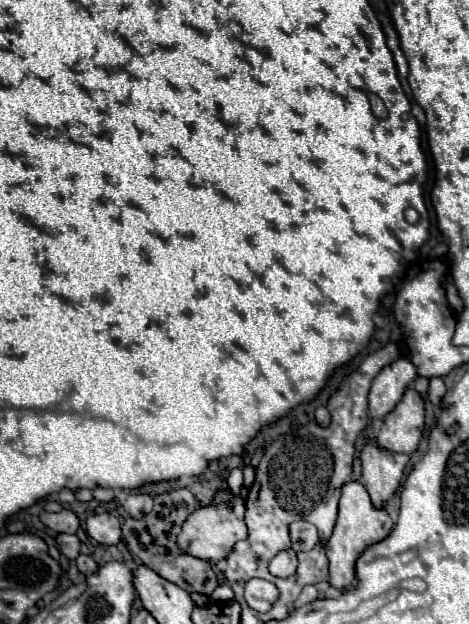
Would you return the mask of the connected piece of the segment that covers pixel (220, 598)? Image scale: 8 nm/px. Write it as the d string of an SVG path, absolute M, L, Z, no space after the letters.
M221 584L211 596L209 596L211 602L215 604L221 604L221 602L233 602L233 590L227 586L227 584Z

